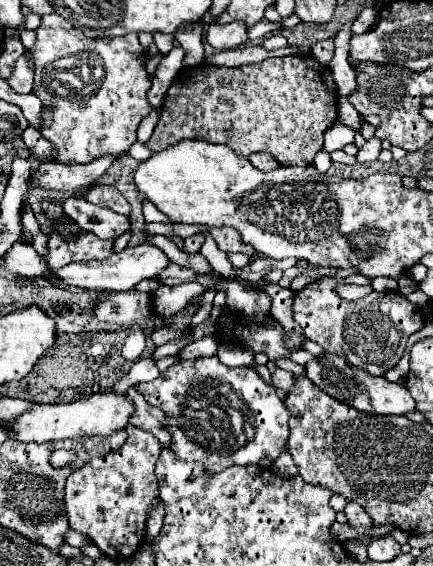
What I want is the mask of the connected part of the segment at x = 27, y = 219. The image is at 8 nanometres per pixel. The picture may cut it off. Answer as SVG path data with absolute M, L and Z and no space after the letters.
M28 201L24 203L24 213L22 213L22 225L24 225L24 229L26 229L28 233L40 231L40 225L38 225L38 221L36 221L36 217L34 217L34 213L32 213L32 209L30 209L30 203L28 203Z

